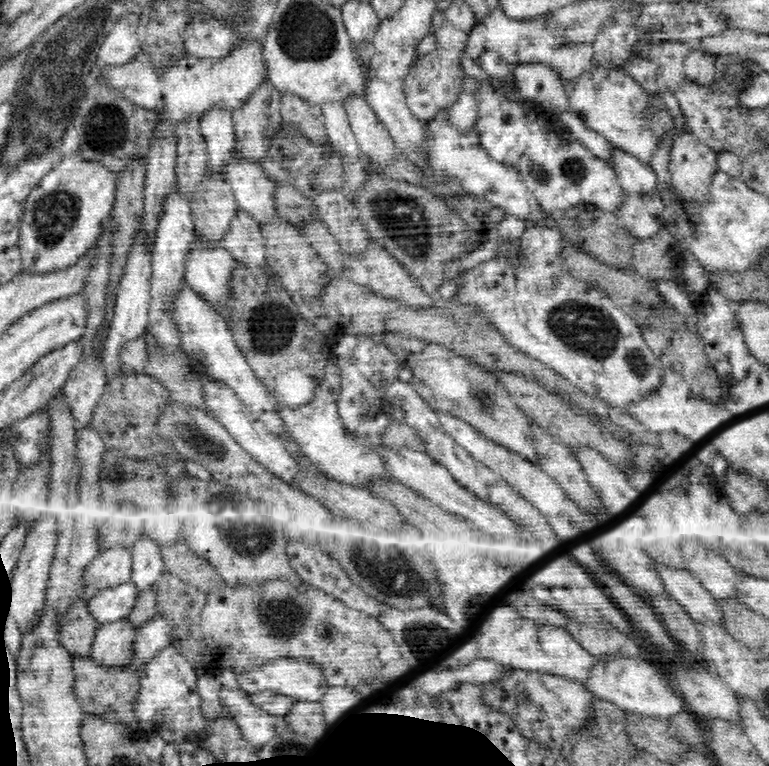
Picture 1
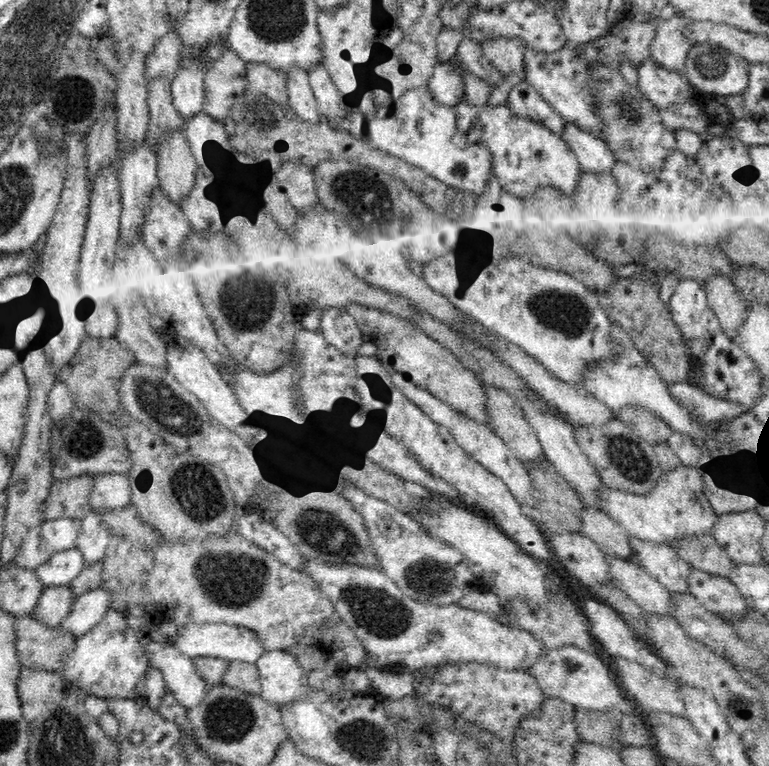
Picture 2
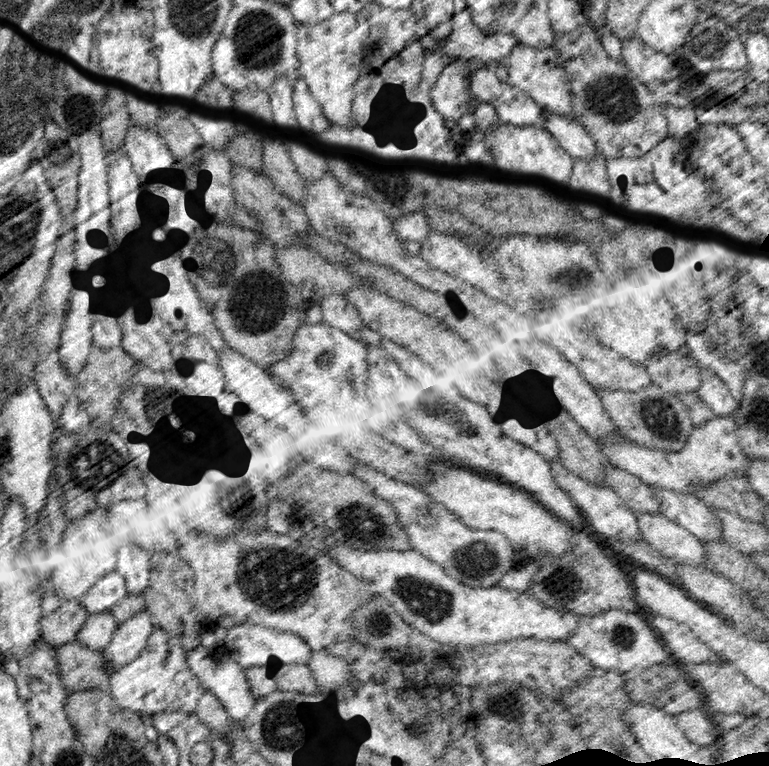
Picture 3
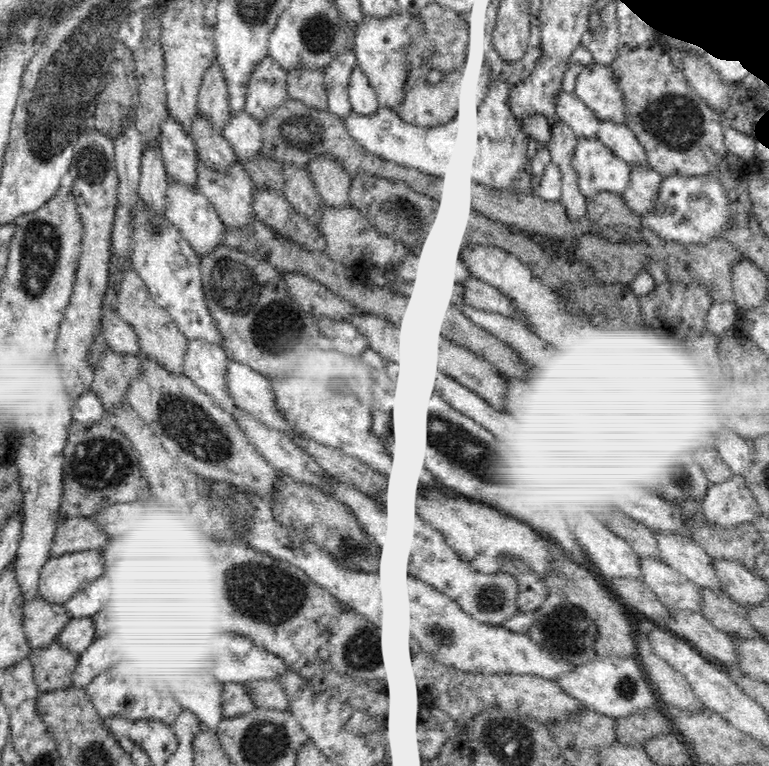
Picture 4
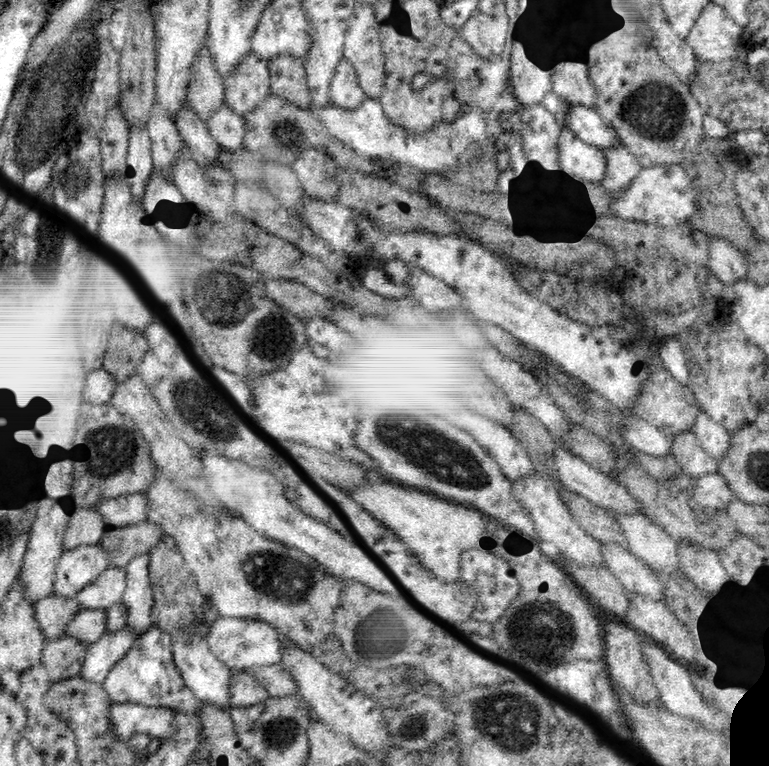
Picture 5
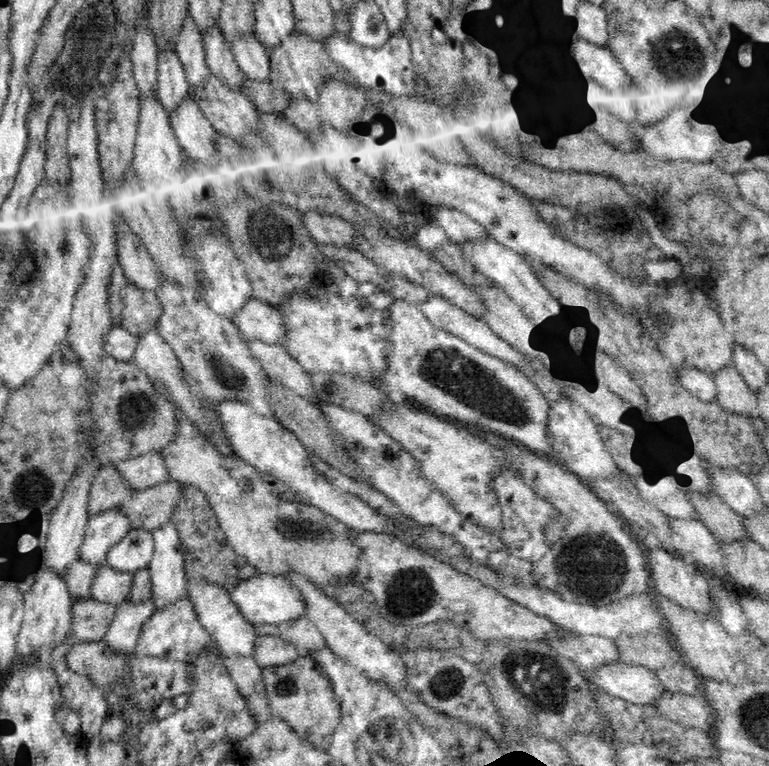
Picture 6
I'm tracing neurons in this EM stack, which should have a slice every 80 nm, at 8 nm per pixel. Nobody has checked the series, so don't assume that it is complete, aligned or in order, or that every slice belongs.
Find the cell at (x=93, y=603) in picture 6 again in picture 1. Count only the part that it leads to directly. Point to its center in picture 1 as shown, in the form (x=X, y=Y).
(x=112, y=693)

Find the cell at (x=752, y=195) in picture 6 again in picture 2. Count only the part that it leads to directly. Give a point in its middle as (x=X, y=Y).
(x=724, y=299)

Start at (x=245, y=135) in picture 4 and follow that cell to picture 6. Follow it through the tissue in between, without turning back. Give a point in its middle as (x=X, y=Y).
(x=251, y=54)

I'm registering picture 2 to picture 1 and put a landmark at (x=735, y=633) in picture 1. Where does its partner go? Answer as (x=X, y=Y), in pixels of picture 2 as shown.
(x=696, y=637)

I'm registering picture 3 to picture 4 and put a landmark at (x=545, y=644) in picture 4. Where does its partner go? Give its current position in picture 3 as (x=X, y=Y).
(x=537, y=600)

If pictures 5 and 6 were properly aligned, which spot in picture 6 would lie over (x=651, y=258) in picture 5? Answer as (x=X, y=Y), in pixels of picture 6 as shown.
(x=688, y=201)

